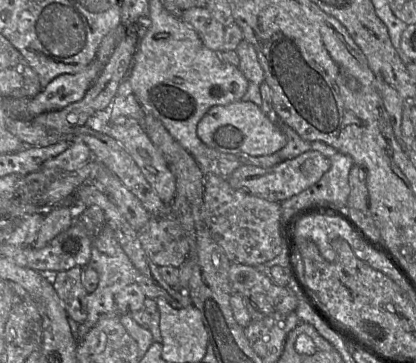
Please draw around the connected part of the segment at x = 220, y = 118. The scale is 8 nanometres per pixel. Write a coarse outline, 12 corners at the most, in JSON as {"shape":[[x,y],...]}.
{"shape":[[243,100],[210,108],[197,136],[221,153],[277,153],[285,134]]}

